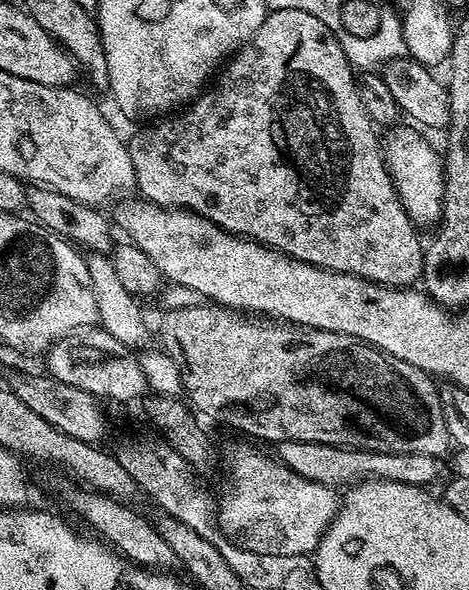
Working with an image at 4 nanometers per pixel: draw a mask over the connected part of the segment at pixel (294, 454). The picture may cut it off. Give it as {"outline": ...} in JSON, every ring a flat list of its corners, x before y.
{"outline":[[284,441,277,444,277,458,285,467,290,467,292,473,304,477,308,481,323,483,325,487,346,489,351,485,368,479,383,479,384,481,396,481,404,485,416,485,429,488,445,471,448,471,448,463,445,458,428,453,380,453,379,451,359,451,352,447,333,447,323,443,305,443,304,441]]}

